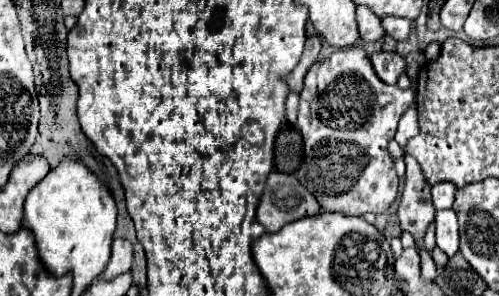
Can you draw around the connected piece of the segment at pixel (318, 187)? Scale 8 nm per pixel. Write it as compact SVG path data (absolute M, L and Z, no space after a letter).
M362 47L340 49L332 53L326 61L314 63L310 67L304 79L304 91L300 93L298 129L304 139L304 161L296 171L296 177L316 197L324 211L342 215L378 215L392 205L398 195L398 175L386 147L388 141L394 139L402 113L410 107L416 107L414 91L382 83L376 77L370 59Z

